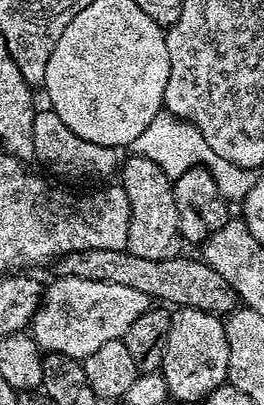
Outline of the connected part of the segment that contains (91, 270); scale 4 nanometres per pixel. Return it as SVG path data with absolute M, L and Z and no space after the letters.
M126 249L70 252L60 257L55 264L59 276L85 278L89 281L105 281L113 285L132 287L156 301L185 308L197 308L218 316L230 315L238 307L239 299L231 291L221 274L202 259L187 258L180 254L169 259L140 258Z

